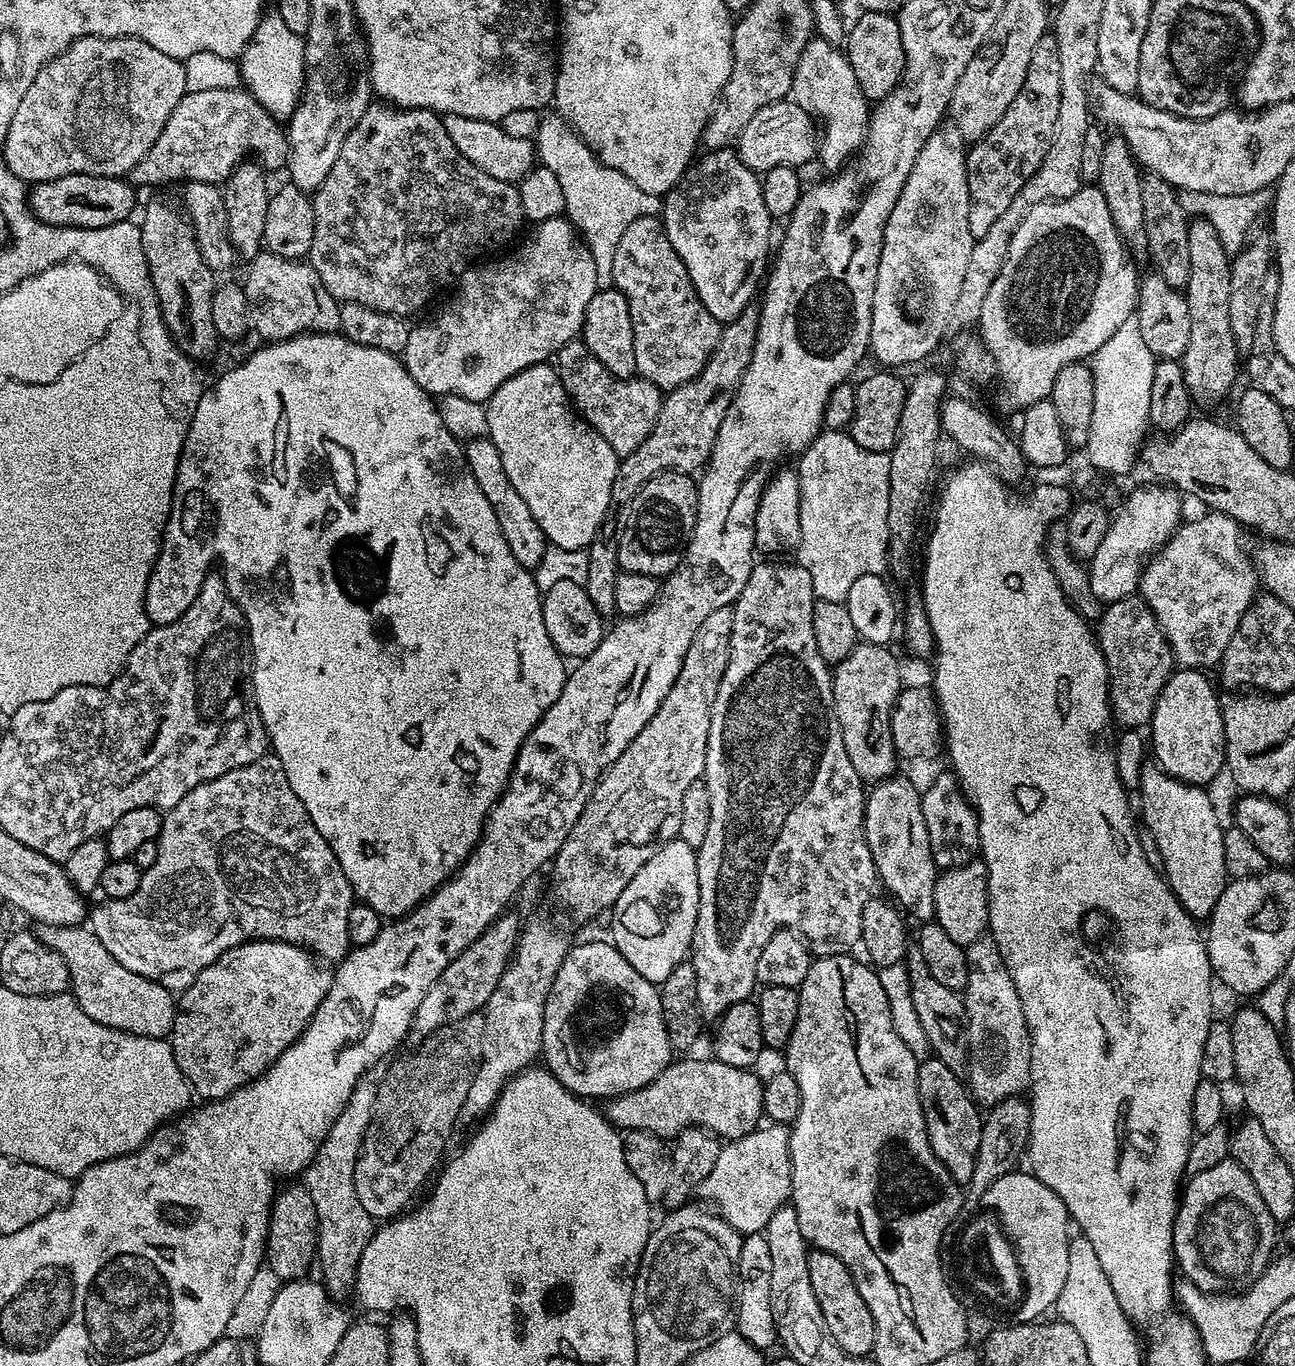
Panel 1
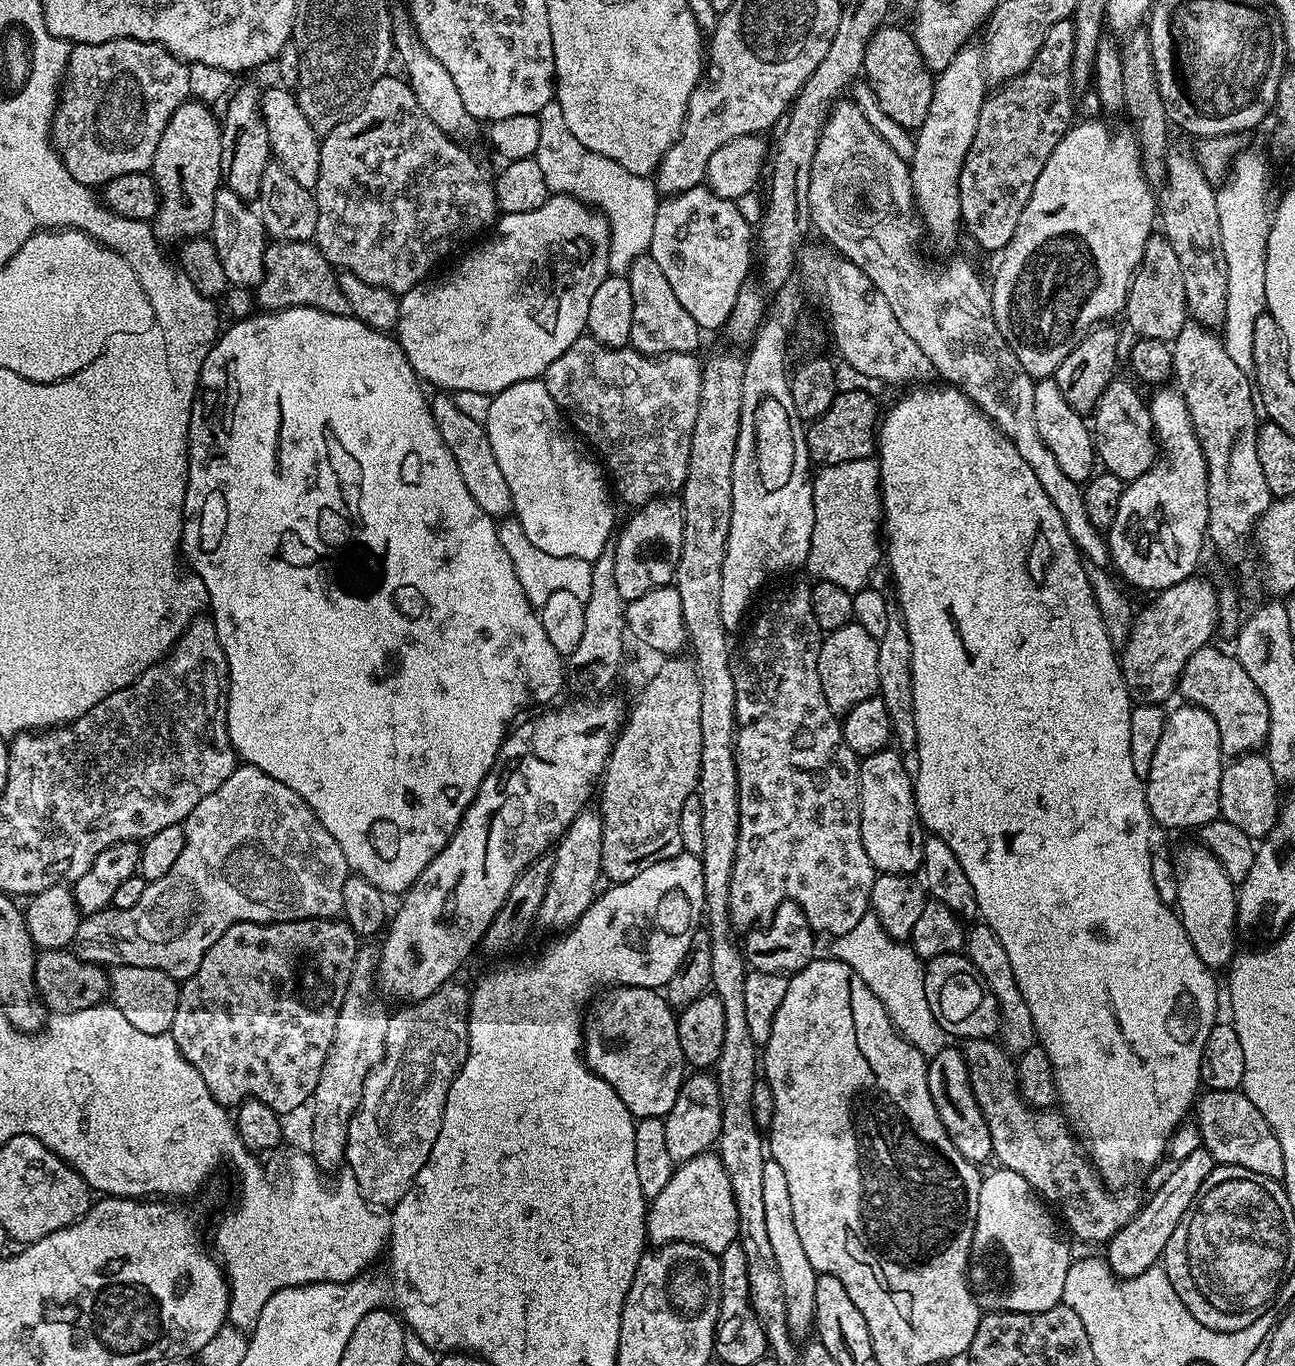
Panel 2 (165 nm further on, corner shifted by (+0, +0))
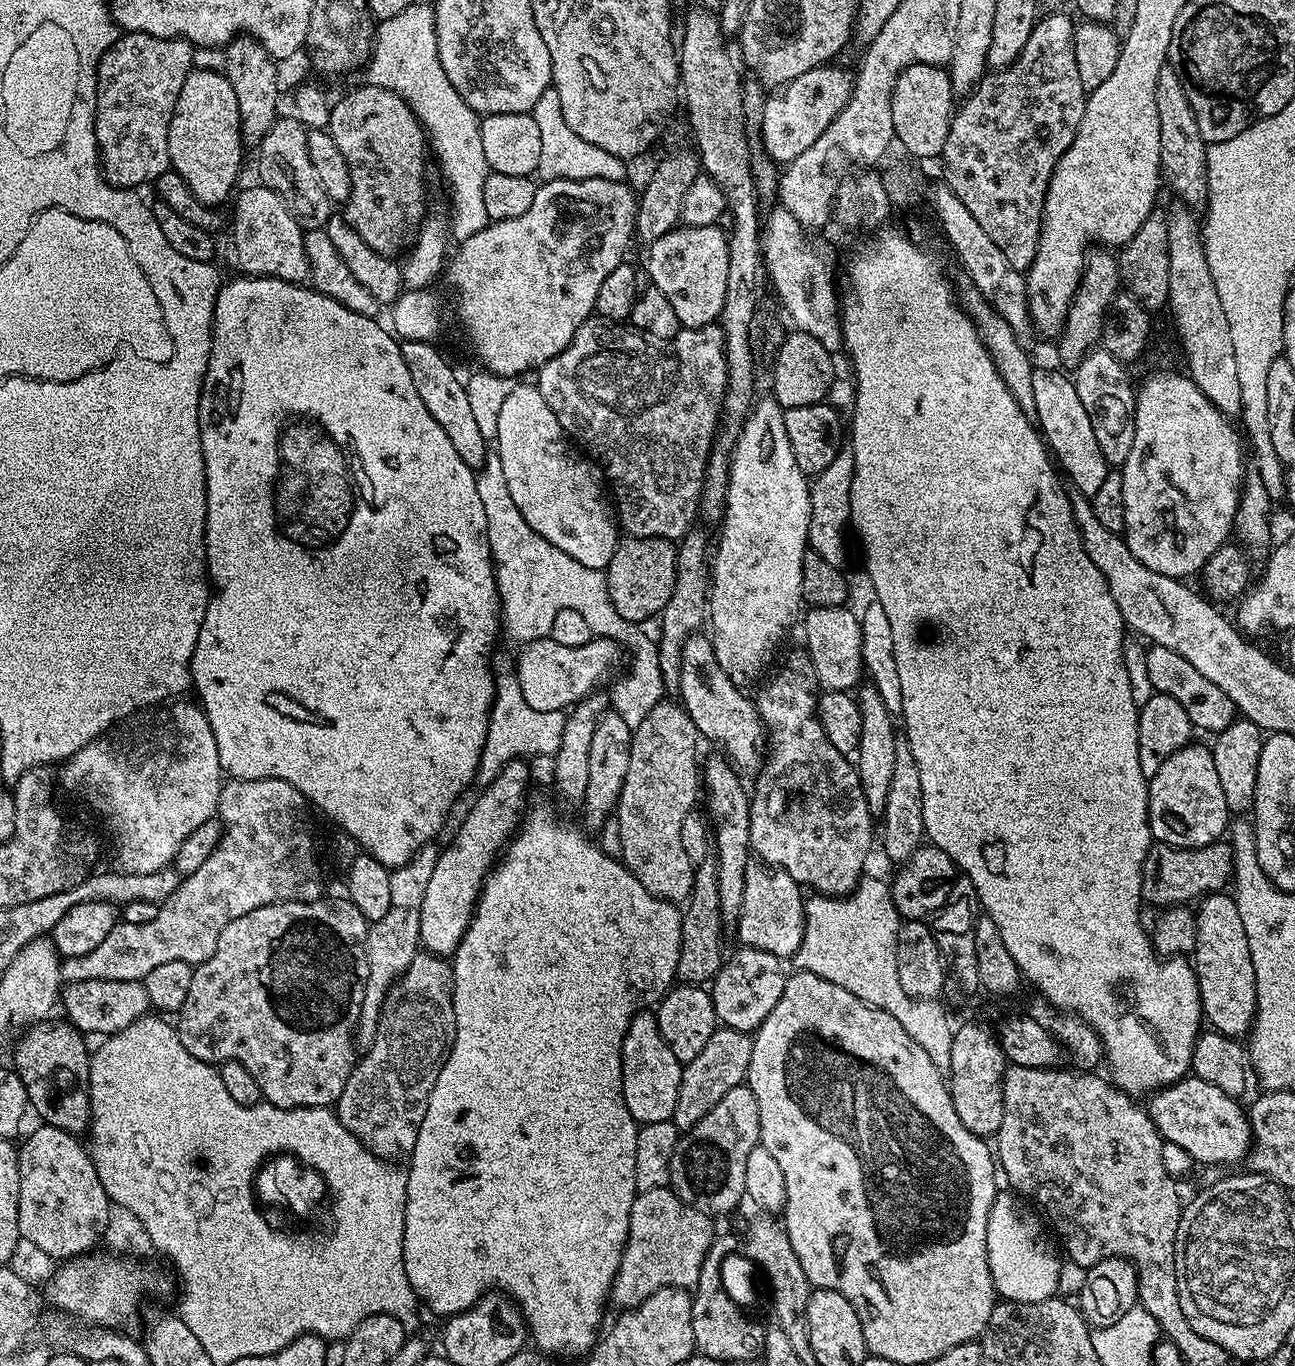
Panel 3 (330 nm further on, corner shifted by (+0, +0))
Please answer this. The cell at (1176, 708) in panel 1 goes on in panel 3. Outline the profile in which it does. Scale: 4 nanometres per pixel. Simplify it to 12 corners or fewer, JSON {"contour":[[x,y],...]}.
{"contour":[[1190,742],[1148,782],[1153,841],[1217,843],[1230,823],[1211,747]]}

